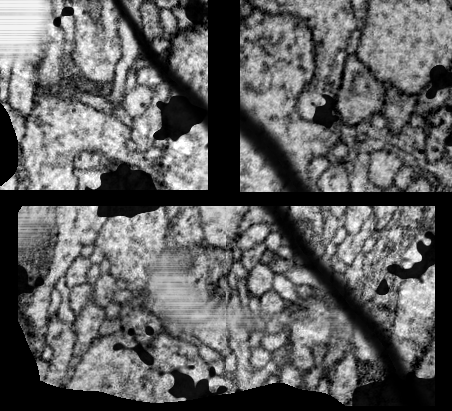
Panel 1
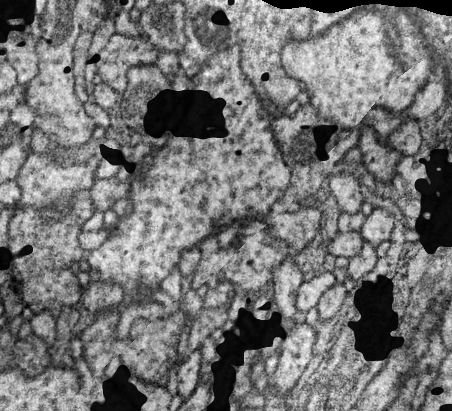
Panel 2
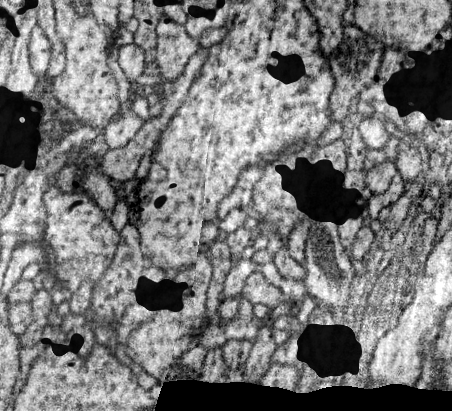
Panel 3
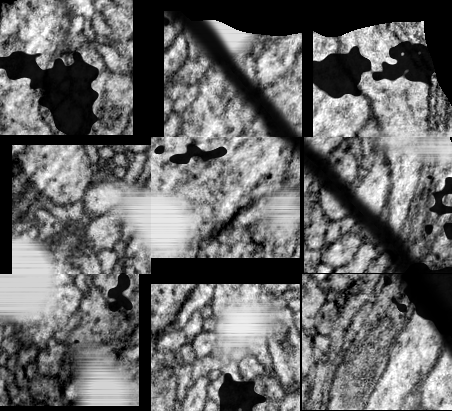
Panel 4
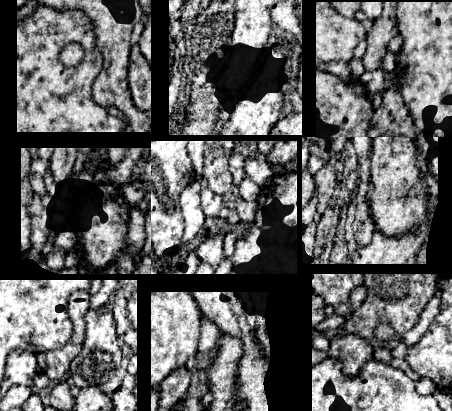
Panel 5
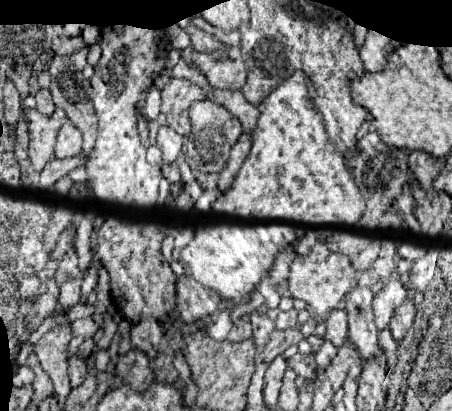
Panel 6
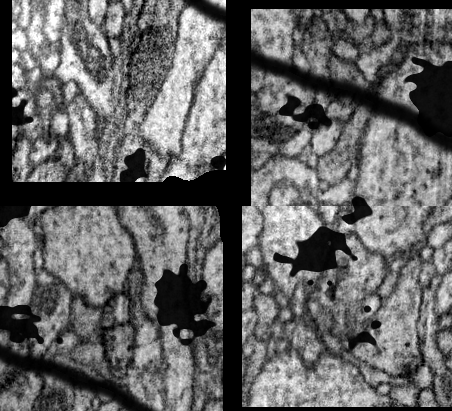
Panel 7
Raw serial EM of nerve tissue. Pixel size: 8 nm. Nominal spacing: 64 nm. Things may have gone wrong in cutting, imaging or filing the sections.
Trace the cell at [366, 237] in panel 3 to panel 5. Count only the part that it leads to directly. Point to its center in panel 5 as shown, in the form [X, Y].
[174, 1]

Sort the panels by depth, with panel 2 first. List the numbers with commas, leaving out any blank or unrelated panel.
2, 6, 4, 3, 7, 1, 5

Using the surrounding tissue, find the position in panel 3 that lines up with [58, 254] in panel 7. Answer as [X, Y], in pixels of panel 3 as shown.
[371, 12]

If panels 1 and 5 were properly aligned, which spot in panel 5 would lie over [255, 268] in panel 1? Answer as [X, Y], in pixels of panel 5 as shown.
[52, 159]

